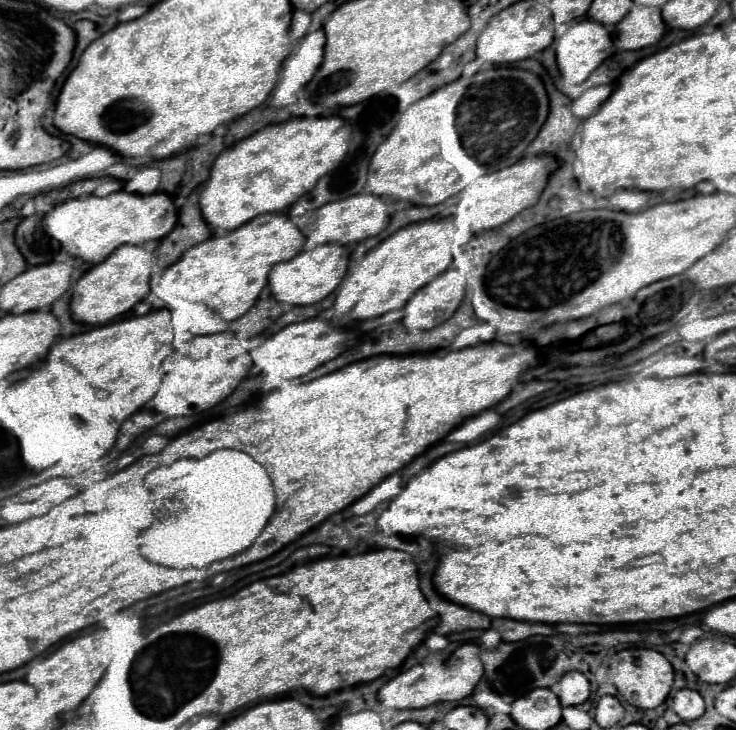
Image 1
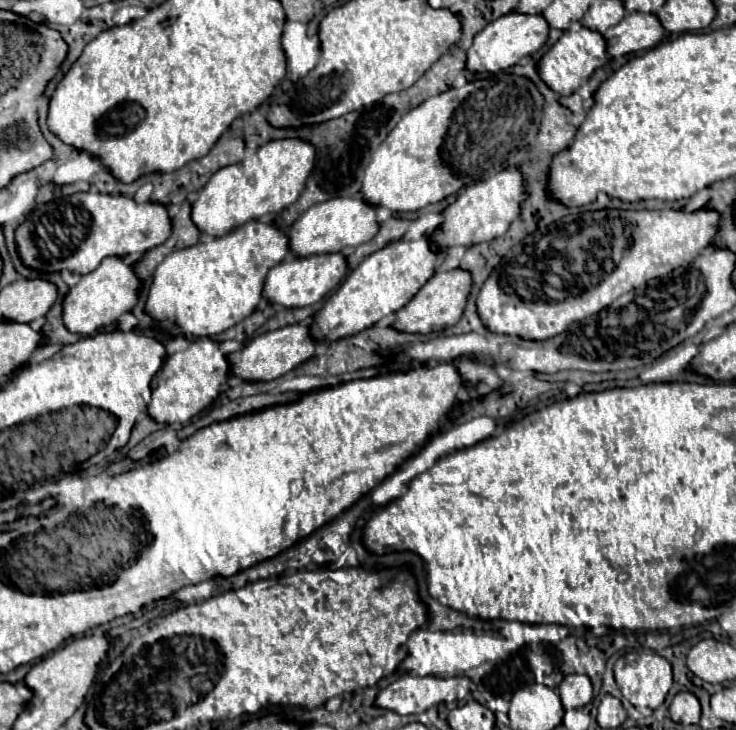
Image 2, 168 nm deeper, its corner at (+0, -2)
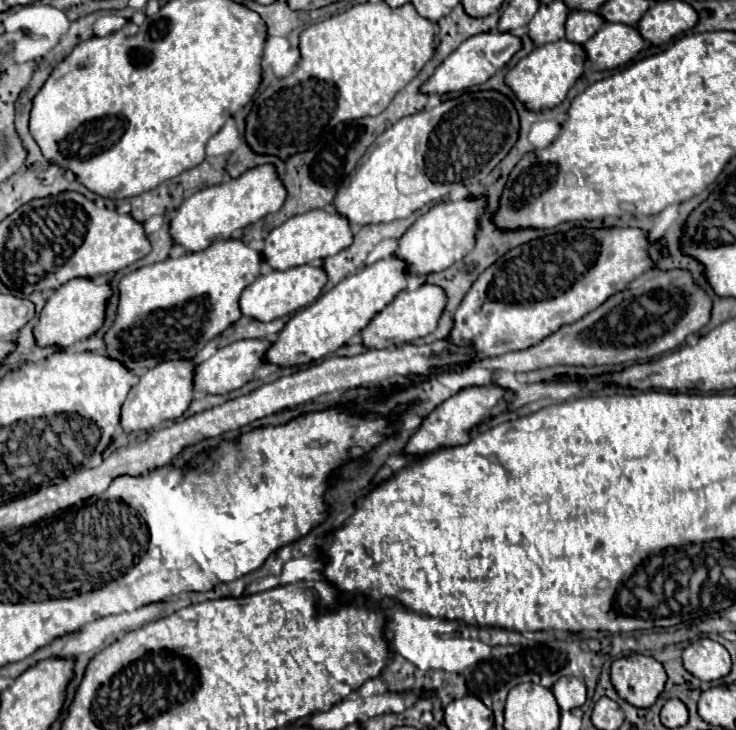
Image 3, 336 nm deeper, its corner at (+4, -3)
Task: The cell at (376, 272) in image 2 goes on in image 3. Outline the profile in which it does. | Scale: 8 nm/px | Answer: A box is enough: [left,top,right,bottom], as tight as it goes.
[264,256,408,368]

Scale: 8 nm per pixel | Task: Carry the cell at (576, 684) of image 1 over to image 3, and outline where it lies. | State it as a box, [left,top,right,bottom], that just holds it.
[554,676,586,710]

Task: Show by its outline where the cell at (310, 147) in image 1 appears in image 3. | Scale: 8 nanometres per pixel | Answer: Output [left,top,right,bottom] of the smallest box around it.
[170,166,284,252]

